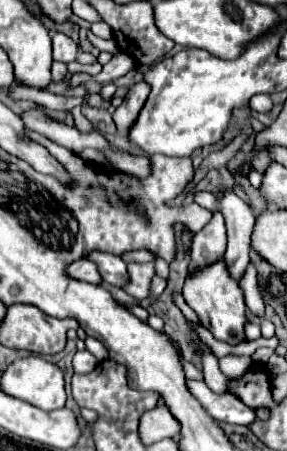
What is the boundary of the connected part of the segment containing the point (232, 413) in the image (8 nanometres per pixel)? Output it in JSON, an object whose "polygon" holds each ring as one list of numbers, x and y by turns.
{"polygon":[[187,379,189,391,201,401,201,405,205,407,205,411,223,423,231,423,231,425,249,425,255,419,255,411,249,409,243,401,239,401,237,397,223,393,217,395,213,393,203,379]]}

